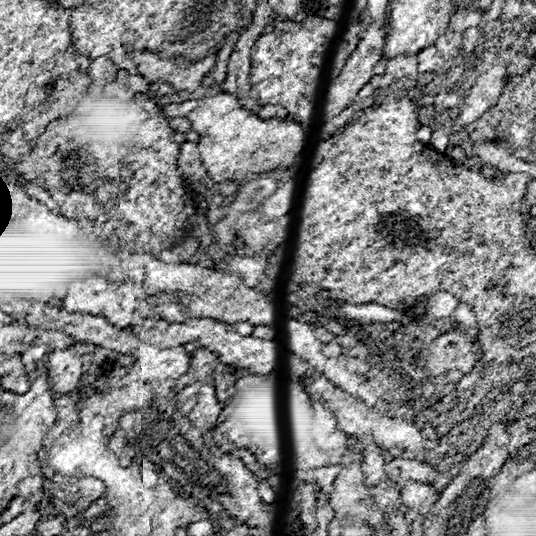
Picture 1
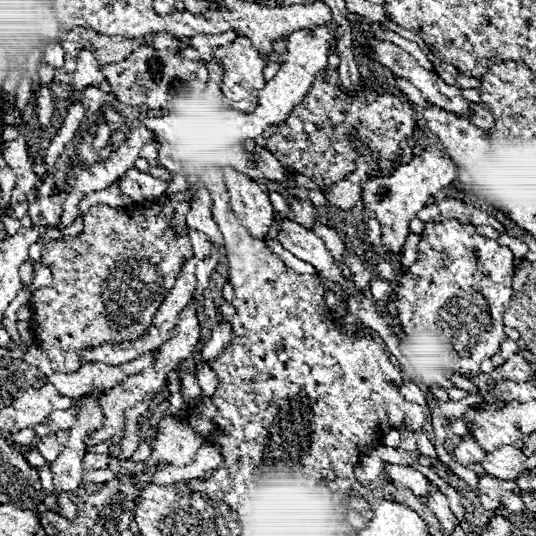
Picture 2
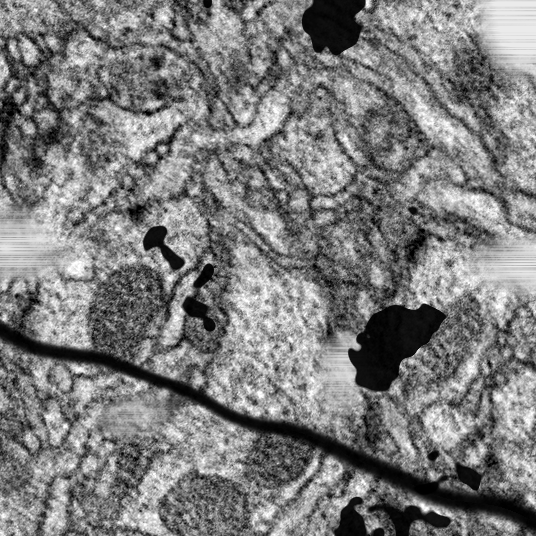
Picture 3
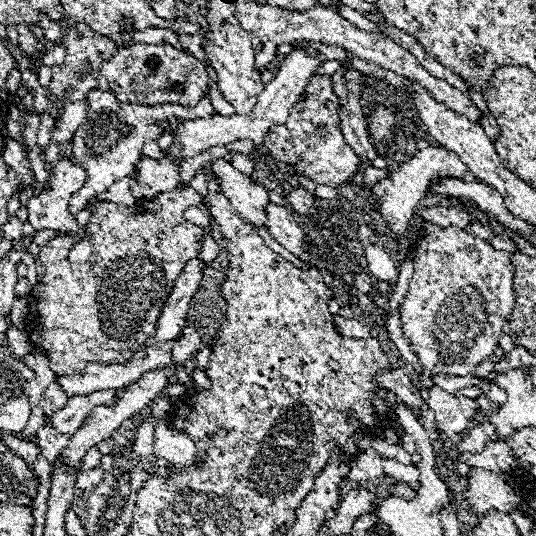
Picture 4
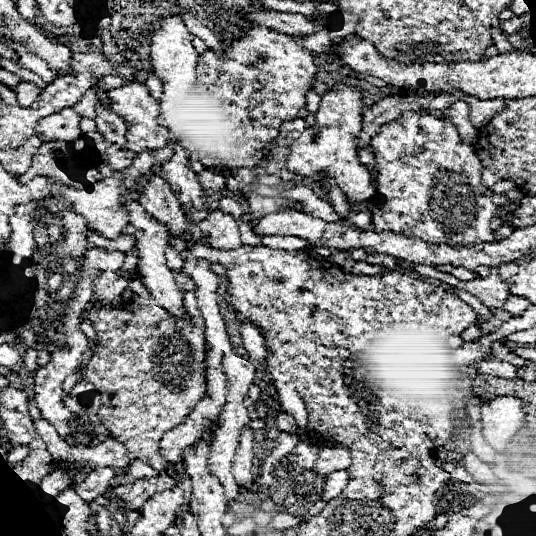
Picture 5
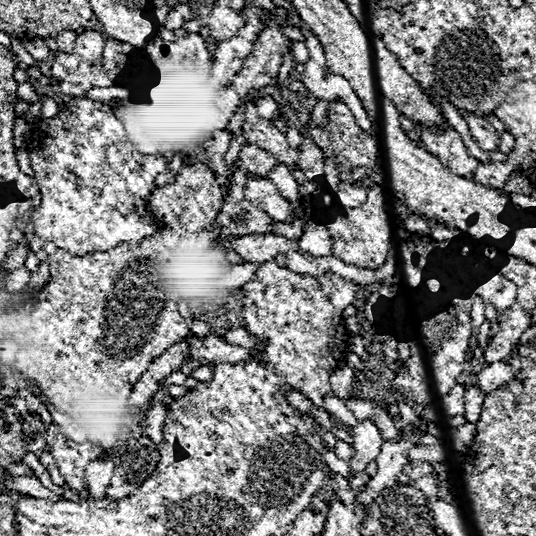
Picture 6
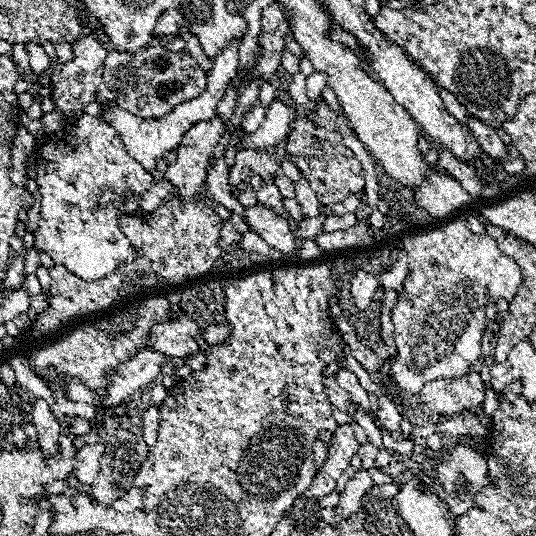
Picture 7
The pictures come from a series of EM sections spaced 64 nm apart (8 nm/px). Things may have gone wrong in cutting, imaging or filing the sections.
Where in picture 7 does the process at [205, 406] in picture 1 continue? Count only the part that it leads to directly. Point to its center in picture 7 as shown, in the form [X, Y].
[187, 176]

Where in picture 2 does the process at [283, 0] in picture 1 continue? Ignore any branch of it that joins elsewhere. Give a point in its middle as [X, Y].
[535, 253]

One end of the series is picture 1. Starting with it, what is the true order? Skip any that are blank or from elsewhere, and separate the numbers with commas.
1, 5, 2, 4, 3, 7, 6

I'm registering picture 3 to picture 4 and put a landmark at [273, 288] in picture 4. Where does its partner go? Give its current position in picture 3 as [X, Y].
[270, 298]

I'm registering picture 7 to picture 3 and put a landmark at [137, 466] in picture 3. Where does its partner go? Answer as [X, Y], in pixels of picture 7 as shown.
[129, 469]

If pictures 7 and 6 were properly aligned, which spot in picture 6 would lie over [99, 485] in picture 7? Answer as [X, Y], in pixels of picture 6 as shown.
[107, 494]

